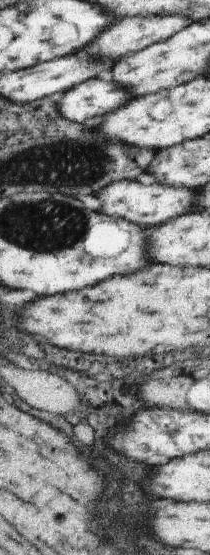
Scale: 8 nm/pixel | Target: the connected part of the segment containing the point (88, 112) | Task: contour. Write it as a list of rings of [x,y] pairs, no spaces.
[[[92,77],[65,90],[57,100],[56,110],[67,121],[91,122],[131,98],[117,84]]]

